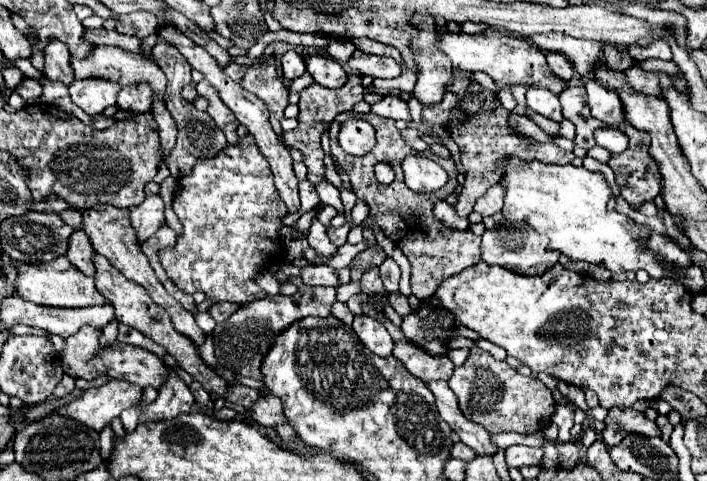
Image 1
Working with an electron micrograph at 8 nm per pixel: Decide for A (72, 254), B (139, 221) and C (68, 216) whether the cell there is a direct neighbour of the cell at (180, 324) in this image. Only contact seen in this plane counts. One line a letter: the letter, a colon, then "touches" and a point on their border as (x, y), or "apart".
A: touches (89, 240)
B: touches (133, 228)
C: touches (81, 220)

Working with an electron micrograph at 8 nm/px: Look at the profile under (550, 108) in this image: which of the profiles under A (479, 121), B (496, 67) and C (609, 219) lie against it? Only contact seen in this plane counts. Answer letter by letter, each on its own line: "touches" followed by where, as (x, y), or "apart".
A: apart
B: touches (544, 88)
C: apart

